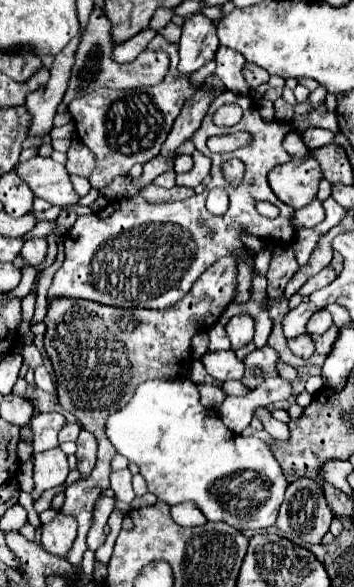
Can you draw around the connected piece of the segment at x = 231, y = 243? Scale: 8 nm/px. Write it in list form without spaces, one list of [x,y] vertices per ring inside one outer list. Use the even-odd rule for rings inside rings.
[[[223,92],[221,96],[217,96],[215,100],[213,100],[213,104],[209,106],[209,112],[207,112],[207,116],[203,118],[203,122],[201,122],[201,128],[189,138],[191,142],[193,142],[193,146],[199,150],[199,152],[203,152],[205,154],[205,150],[209,150],[207,148],[207,138],[211,138],[211,136],[219,136],[219,134],[231,134],[231,132],[239,132],[239,130],[245,130],[245,132],[249,132],[251,134],[251,142],[247,144],[247,146],[243,146],[243,148],[239,148],[239,150],[235,150],[235,152],[229,152],[229,154],[213,154],[213,152],[207,152],[207,156],[213,160],[213,168],[211,168],[211,176],[213,176],[213,180],[205,186],[205,190],[201,192],[201,194],[195,194],[195,196],[191,196],[191,198],[187,198],[187,200],[165,200],[165,202],[147,202],[141,194],[135,194],[135,196],[129,196],[129,198],[119,198],[119,200],[115,200],[115,202],[109,202],[103,210],[99,210],[99,212],[95,212],[95,214],[89,214],[89,216],[79,216],[77,218],[77,222],[75,222],[75,226],[67,232],[67,236],[65,236],[65,262],[63,262],[63,266],[59,268],[59,272],[55,274],[55,278],[53,278],[53,284],[51,284],[51,288],[49,288],[49,298],[55,298],[55,296],[71,296],[71,298],[87,298],[87,300],[95,300],[95,302],[101,302],[101,304],[109,304],[109,306],[117,306],[117,308],[167,308],[167,306],[171,306],[171,304],[175,304],[175,302],[179,302],[189,290],[191,290],[191,286],[193,286],[193,282],[215,262],[215,260],[219,260],[219,258],[223,258],[223,256],[233,256],[235,254],[235,250],[239,250],[239,248],[243,248],[243,242],[241,242],[241,232],[243,230],[249,230],[253,236],[259,236],[259,238],[269,238],[269,240],[273,240],[275,244],[279,242],[279,238],[281,238],[281,244],[291,244],[291,240],[293,240],[293,236],[295,236],[295,228],[293,228],[293,224],[291,224],[291,216],[293,216],[293,210],[291,208],[283,208],[283,204],[281,204],[281,200],[269,190],[269,182],[267,182],[267,172],[271,170],[271,168],[275,168],[275,166],[279,166],[279,164],[283,164],[283,162],[289,162],[291,160],[291,156],[285,152],[285,148],[283,148],[283,138],[289,134],[289,132],[297,132],[299,136],[303,136],[303,132],[305,132],[305,126],[301,126],[301,122],[281,122],[281,120],[263,120],[261,118],[261,114],[259,114],[259,108],[257,108],[257,102],[251,98],[251,96],[237,96],[237,94],[233,94],[233,92]],[[225,102],[235,102],[235,104],[239,104],[241,106],[241,110],[243,110],[243,118],[241,118],[241,122],[239,124],[235,124],[235,126],[231,126],[231,128],[219,128],[219,126],[215,126],[213,124],[213,120],[211,120],[211,116],[213,116],[213,112],[219,108],[219,106],[223,106]],[[231,158],[237,158],[237,160],[241,160],[243,164],[245,164],[245,174],[243,174],[243,182],[237,186],[237,188],[231,188],[229,184],[227,184],[227,180],[223,178],[223,162],[227,162],[227,160],[231,160]],[[215,186],[223,186],[227,192],[229,192],[229,210],[223,214],[223,216],[213,216],[207,208],[205,208],[205,200],[207,200],[207,194],[209,194],[209,190],[211,188],[215,188]],[[257,200],[267,200],[267,202],[271,202],[271,204],[281,204],[281,214],[277,216],[277,218],[273,218],[273,220],[269,220],[269,218],[265,218],[265,216],[261,216],[257,210],[255,210],[255,202]]]

